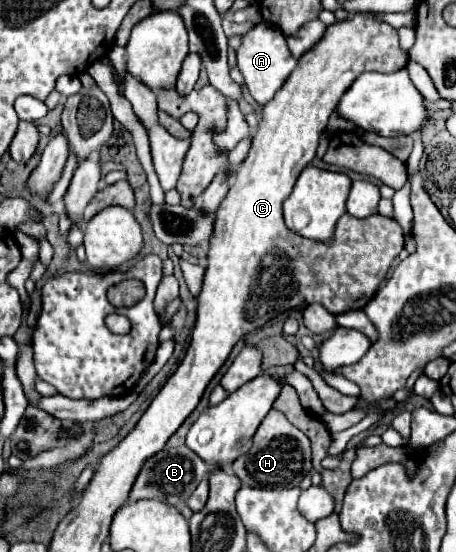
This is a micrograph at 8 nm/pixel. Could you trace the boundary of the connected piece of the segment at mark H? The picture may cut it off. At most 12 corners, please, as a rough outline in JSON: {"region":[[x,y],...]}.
{"region":[[271,409],[231,463],[247,487],[275,489],[313,469],[307,435]]}

